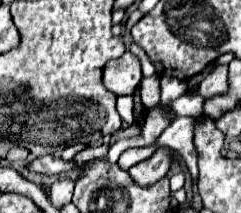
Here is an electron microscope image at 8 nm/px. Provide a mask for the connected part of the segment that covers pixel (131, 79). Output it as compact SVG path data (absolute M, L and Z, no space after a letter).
M128 50L120 58L108 60L104 66L102 82L116 96L132 94L136 90L136 86L140 84L140 80L142 80L140 60Z

